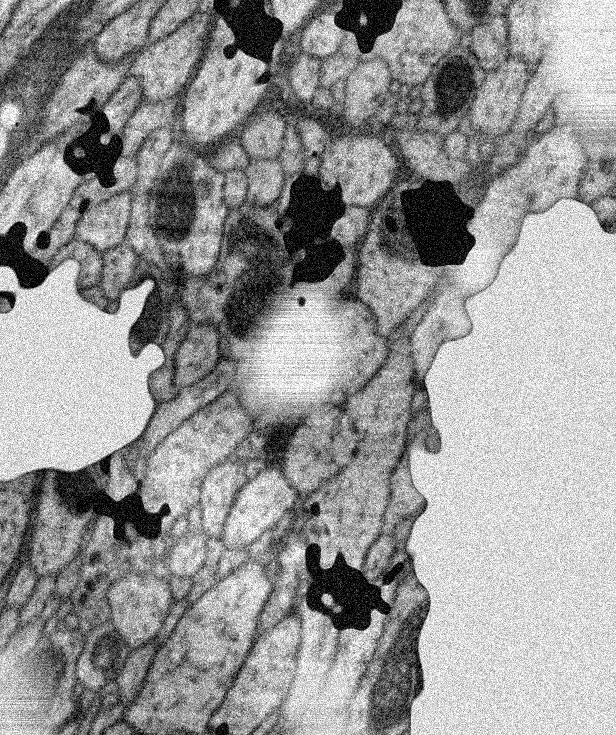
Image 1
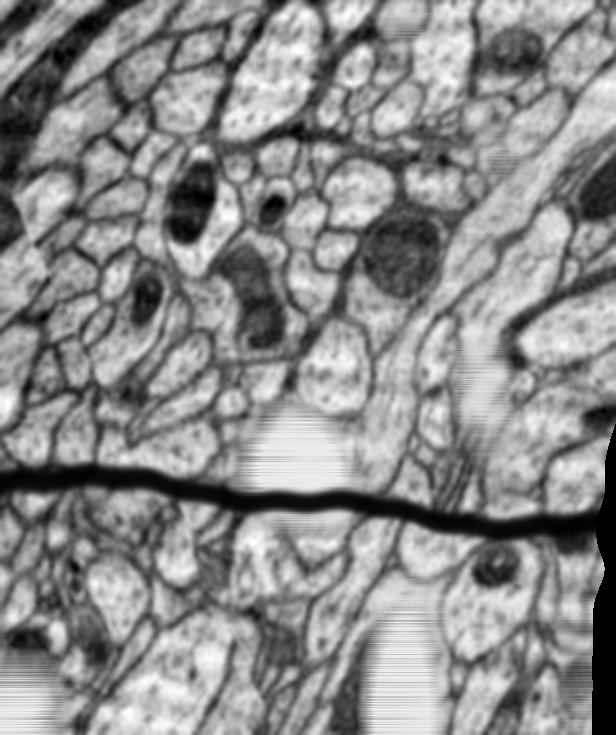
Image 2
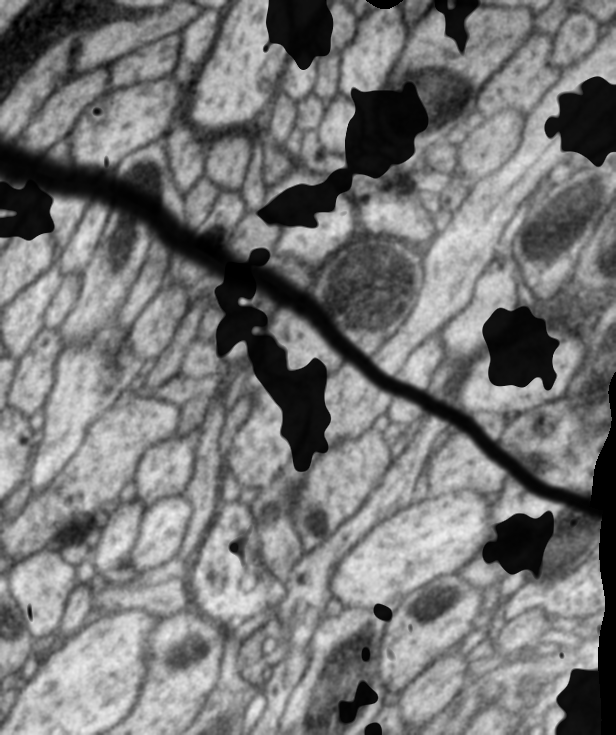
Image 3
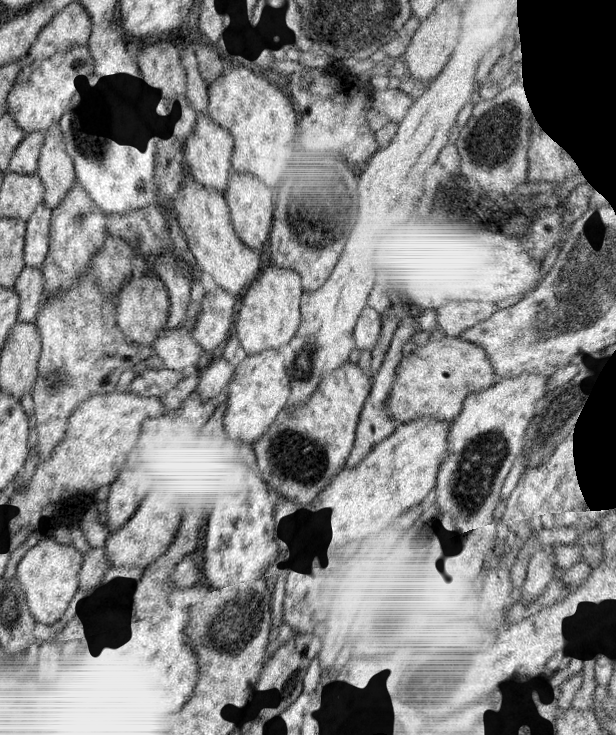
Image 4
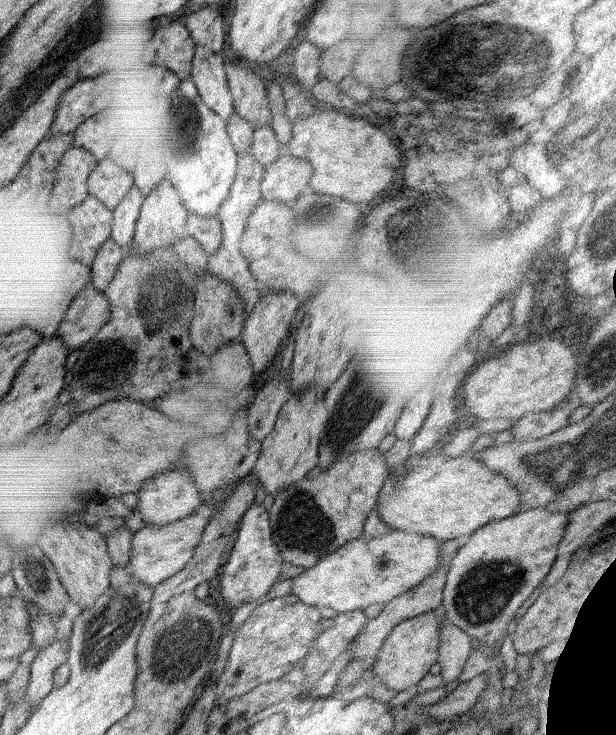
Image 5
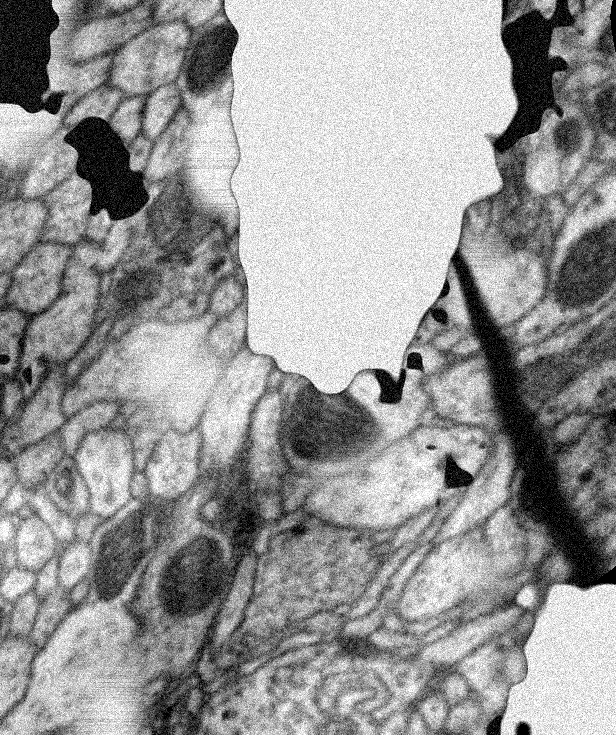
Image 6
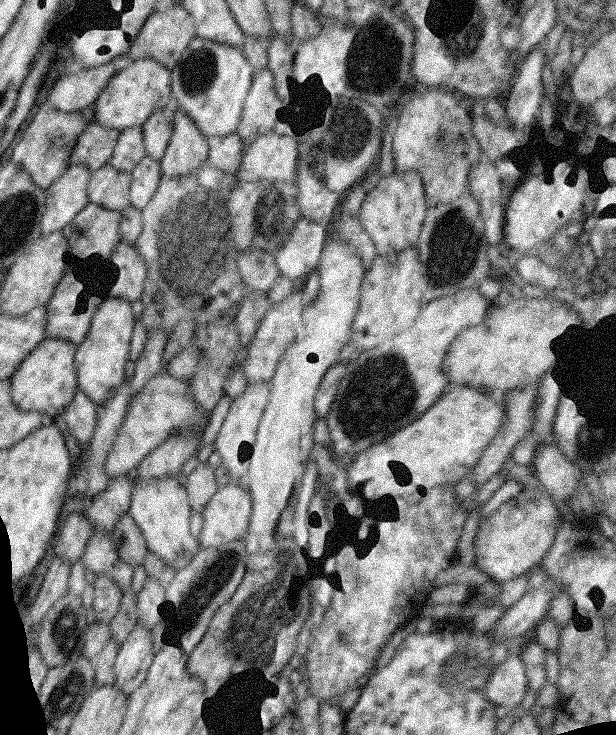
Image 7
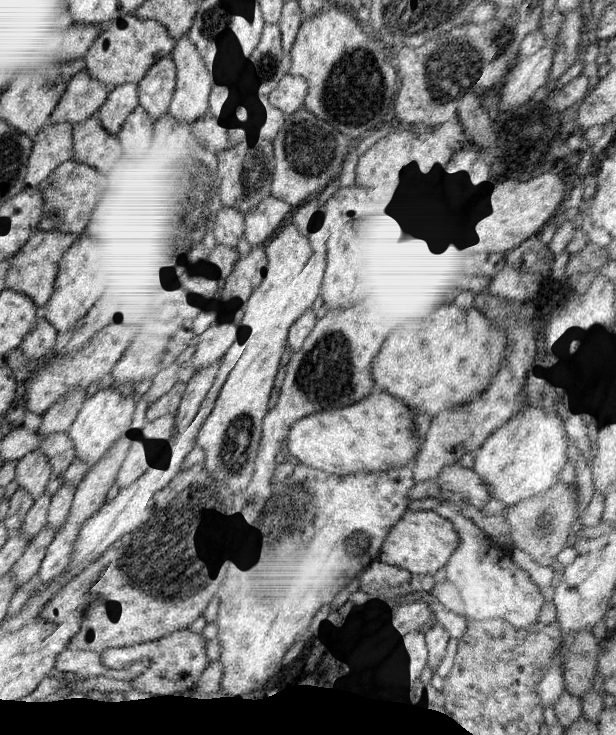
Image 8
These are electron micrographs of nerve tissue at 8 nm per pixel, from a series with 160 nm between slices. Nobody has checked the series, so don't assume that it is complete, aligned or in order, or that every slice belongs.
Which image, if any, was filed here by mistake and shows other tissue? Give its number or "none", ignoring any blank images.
none

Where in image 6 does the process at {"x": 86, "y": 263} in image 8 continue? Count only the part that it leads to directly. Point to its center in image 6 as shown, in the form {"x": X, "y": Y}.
{"x": 68, "y": 313}

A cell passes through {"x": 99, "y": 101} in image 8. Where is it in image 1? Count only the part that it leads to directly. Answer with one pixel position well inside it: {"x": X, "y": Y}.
{"x": 113, "y": 117}

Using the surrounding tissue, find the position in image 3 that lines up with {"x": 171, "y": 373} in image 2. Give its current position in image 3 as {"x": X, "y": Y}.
{"x": 141, "y": 354}

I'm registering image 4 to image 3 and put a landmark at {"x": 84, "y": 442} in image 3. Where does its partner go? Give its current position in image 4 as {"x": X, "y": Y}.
{"x": 83, "y": 435}

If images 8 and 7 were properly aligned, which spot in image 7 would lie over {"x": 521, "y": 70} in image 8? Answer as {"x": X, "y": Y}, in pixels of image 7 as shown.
{"x": 502, "y": 57}

